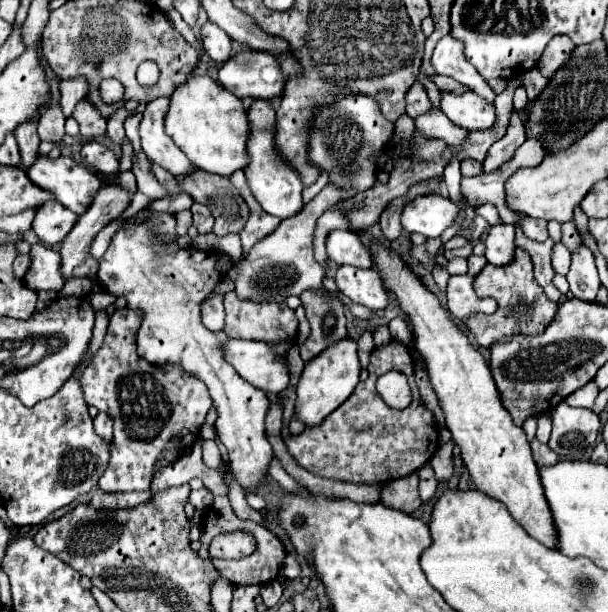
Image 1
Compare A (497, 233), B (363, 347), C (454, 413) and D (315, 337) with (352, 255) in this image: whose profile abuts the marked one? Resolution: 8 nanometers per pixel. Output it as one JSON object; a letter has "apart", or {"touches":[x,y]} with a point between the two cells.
{"A":"apart","B":"apart","C":{"touches":[372,257]},"D":"apart"}

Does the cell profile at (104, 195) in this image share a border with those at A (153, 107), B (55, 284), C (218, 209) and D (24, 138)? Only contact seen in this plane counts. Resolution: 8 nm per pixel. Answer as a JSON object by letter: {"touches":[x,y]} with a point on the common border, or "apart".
{"A":"apart","B":{"touches":[59,266]},"C":"apart","D":"apart"}

